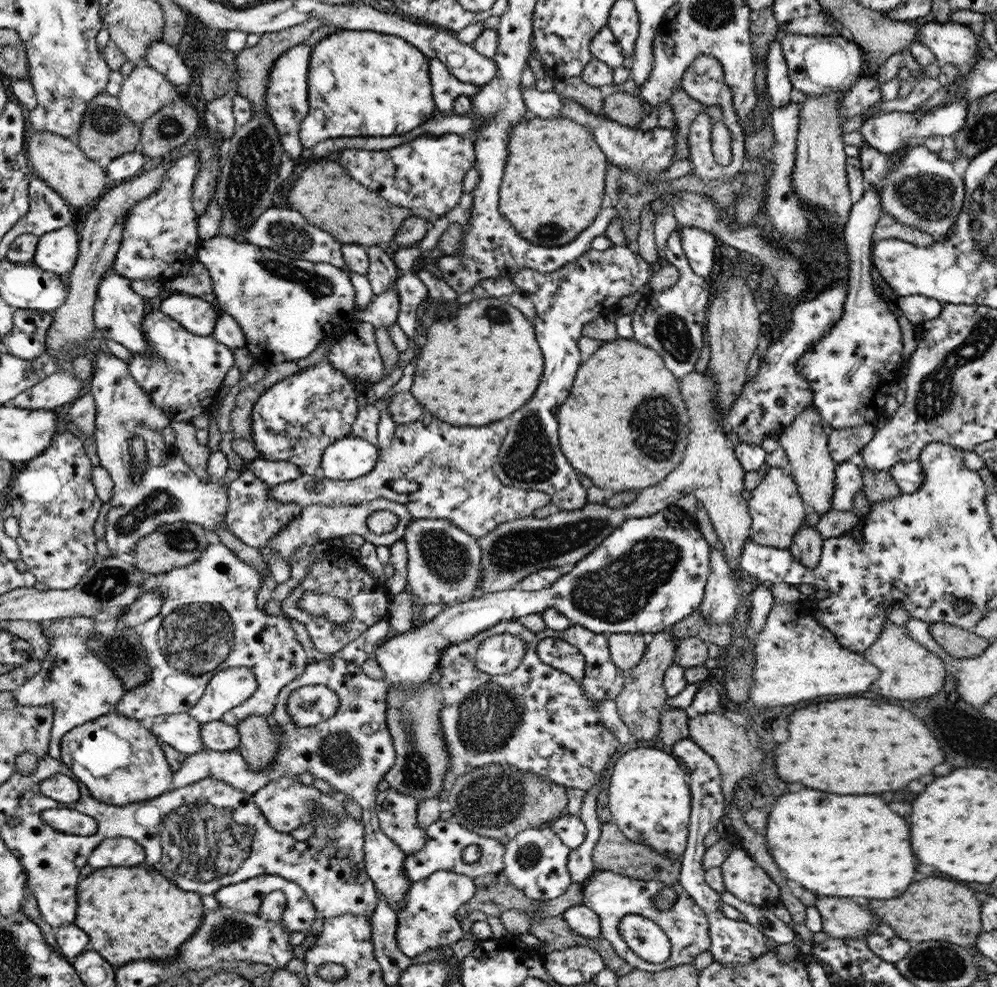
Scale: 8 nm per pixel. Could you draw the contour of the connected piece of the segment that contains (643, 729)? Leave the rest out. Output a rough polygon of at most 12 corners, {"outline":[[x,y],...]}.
{"outline":[[670,629],[655,633],[614,700],[636,740],[659,735],[674,664]]}

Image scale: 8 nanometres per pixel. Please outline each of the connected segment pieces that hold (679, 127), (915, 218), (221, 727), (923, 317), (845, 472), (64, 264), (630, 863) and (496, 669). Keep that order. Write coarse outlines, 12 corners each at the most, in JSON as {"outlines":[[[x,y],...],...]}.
{"outlines":[[[681,86],[669,104],[676,122],[676,159],[688,158],[690,123],[706,107]],[[922,146],[858,156],[882,214],[944,237],[964,178]],[[223,720],[200,726],[208,750],[236,750],[238,727]],[[926,295],[898,297],[899,313],[918,326],[938,317],[943,303]],[[856,459],[837,465],[830,510],[852,511],[863,486]],[[72,223],[39,237],[34,263],[66,277],[79,258]],[[601,826],[595,871],[679,883],[681,860]],[[512,634],[486,638],[476,651],[489,675],[516,670],[526,643]]]}

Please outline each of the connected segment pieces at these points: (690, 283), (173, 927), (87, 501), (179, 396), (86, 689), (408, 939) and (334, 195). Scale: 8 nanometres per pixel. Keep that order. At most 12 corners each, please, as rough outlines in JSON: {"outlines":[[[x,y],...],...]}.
{"outlines":[[[680,226],[662,258],[674,286],[647,291],[632,340],[656,350],[679,380],[706,343],[712,295],[688,264]],[[148,866],[96,869],[74,923],[114,968],[172,962],[198,893]],[[59,431],[10,490],[26,571],[74,589],[102,502],[81,438]],[[160,310],[130,370],[172,422],[215,406],[232,348]],[[86,616],[43,624],[40,671],[14,692],[55,707],[50,756],[63,736],[114,712],[126,689],[87,647]],[[436,870],[408,889],[396,943],[413,957],[465,935],[459,910],[475,893]],[[309,162],[288,208],[341,244],[388,247],[410,209],[337,162]]]}

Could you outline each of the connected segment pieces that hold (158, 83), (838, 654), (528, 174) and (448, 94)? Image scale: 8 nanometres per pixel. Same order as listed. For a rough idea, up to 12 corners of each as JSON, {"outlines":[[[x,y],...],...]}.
{"outlines":[[[142,64],[122,81],[124,114],[141,126],[178,98],[158,70]],[[806,600],[773,602],[756,636],[762,706],[870,690],[880,670]],[[512,128],[498,210],[567,245],[604,206],[612,163],[589,129]],[[437,58],[429,59],[431,93],[440,111],[458,96],[472,99],[481,85],[460,82]]]}

